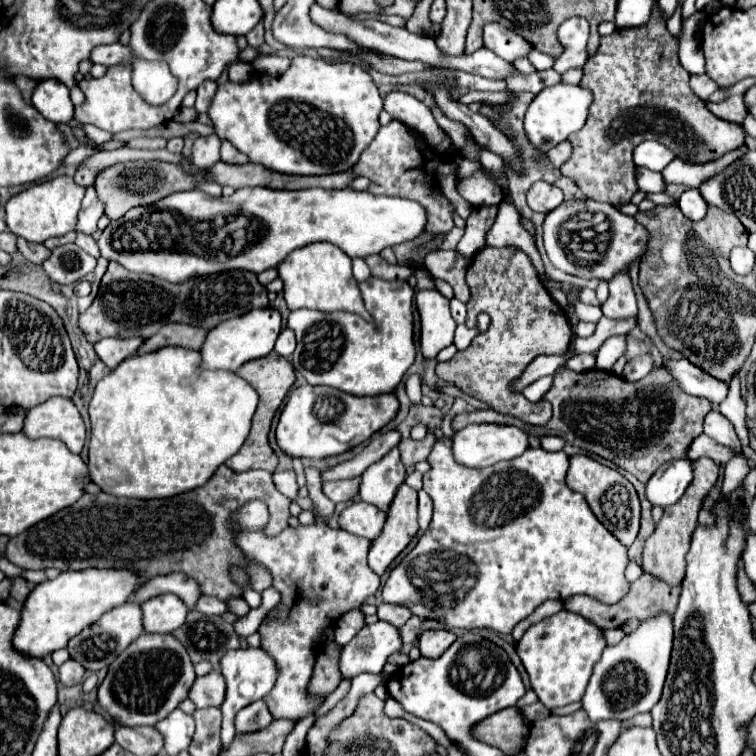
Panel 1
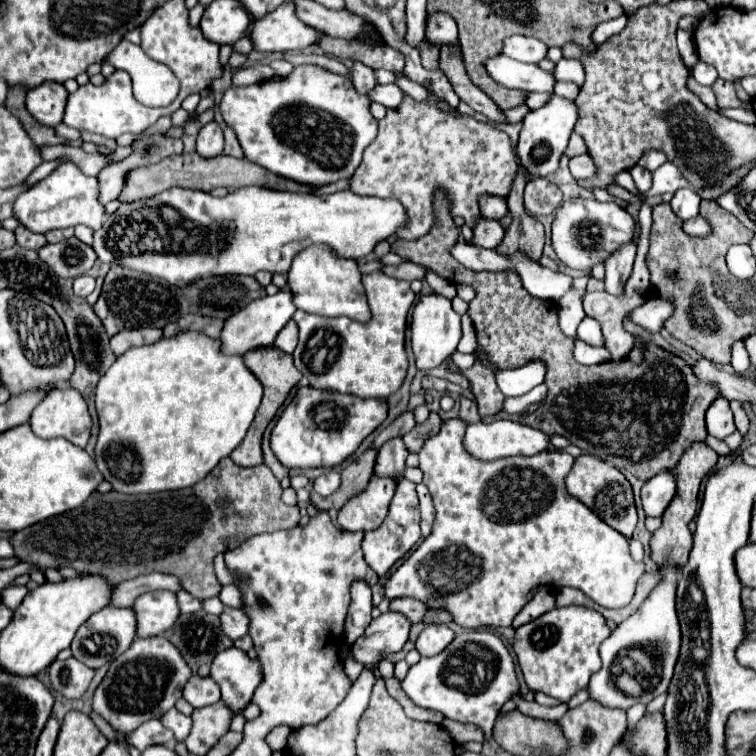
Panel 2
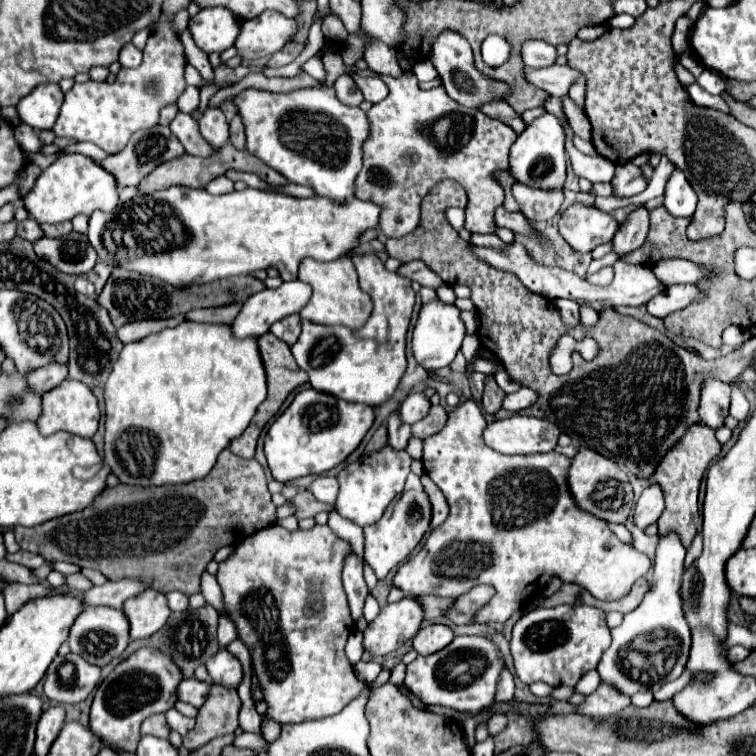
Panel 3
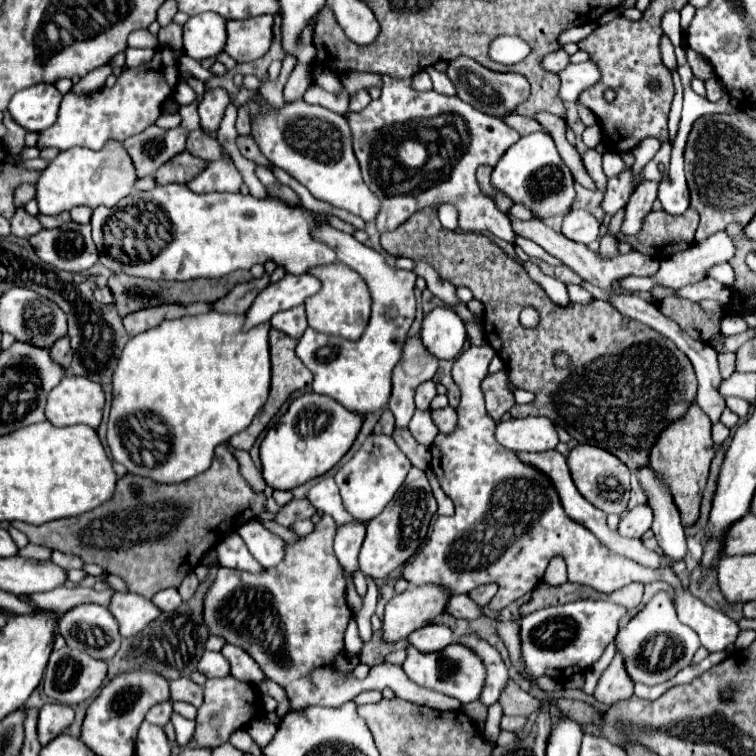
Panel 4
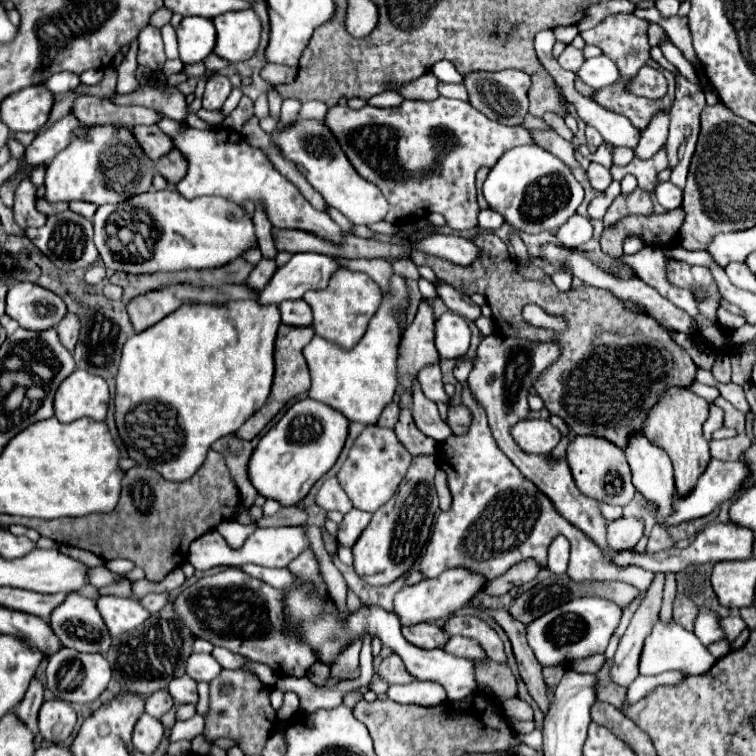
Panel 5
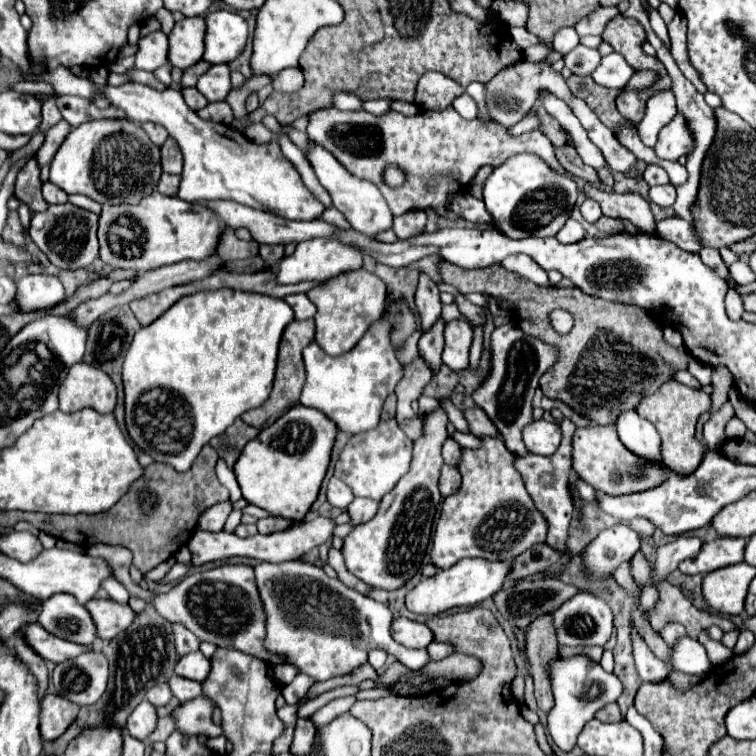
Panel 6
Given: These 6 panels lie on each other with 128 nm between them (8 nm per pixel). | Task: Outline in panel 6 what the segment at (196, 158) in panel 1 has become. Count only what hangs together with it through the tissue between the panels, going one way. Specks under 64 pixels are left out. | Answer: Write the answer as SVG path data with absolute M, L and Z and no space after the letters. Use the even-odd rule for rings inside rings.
M214 64L208 72L204 72L196 84L196 88L206 96L208 102L224 100L230 92L230 68L228 64Z

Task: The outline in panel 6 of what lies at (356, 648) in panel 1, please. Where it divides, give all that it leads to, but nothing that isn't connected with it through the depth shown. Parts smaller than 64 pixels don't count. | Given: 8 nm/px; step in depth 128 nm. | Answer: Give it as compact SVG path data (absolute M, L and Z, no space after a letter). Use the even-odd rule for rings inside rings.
M464 558L452 568L438 570L434 576L424 578L414 590L408 592L406 596L406 606L408 610L416 614L426 614L426 616L436 616L444 610L450 610L454 606L476 606L482 600L494 596L506 582L508 574L512 572L510 562L492 562L484 558Z

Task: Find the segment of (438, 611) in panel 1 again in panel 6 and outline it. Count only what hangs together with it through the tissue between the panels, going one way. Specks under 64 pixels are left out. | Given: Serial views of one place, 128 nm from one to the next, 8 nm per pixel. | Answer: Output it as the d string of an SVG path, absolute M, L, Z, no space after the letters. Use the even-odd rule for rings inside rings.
M484 438L482 448L464 450L458 468L462 486L456 494L444 498L432 538L430 556L440 570L472 556L486 560L514 560L530 546L544 542L548 524L536 510L512 460L514 458L500 438ZM702 632L702 634L700 634L698 642L706 648L710 662L714 662L714 664L722 664L724 660L732 658L732 654L734 654L734 652L732 652L730 648L726 648L722 642L712 642L712 640L706 636L706 632Z

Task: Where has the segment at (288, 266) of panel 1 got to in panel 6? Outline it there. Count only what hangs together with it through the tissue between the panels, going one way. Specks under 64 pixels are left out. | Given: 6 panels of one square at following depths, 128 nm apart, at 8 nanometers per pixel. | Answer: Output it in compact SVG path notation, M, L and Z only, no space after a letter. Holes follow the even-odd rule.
M360 268L356 272L344 272L320 288L310 290L308 298L318 308L314 316L318 346L330 356L340 356L350 352L368 332L368 328L382 316L386 308L386 286L376 274Z

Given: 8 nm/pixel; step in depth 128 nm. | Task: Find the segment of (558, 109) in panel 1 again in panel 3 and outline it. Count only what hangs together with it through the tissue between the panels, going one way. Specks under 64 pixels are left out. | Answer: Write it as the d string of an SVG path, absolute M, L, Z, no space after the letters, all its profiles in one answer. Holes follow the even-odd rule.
M544 114L534 120L512 144L510 148L510 176L518 184L528 184L530 188L544 188L544 190L564 190L566 182L566 156L564 156L564 128L562 122L554 114Z

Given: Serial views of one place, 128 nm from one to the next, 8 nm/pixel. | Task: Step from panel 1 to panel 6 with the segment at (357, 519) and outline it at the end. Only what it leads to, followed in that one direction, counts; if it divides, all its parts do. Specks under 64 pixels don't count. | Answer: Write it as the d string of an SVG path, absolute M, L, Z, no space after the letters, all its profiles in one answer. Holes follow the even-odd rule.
M394 418L382 420L374 430L360 432L348 440L334 466L334 476L344 480L356 496L382 500L382 496L390 492L396 482L408 472L408 466L412 462L412 446L412 440L402 432Z

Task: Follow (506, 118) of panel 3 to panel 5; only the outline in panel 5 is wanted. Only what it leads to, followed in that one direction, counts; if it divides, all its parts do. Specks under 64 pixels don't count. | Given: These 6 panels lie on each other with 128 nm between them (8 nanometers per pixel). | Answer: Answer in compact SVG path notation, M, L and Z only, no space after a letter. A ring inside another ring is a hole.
M548 130L548 132L532 132L532 136L534 136L536 144L544 146L544 150L548 150L548 152L554 154L556 158L560 158L568 168L572 168L572 170L580 168L580 162L578 162L576 156L574 156L574 146L572 146L572 142L564 140L562 136L558 136L558 134L552 132L552 130Z

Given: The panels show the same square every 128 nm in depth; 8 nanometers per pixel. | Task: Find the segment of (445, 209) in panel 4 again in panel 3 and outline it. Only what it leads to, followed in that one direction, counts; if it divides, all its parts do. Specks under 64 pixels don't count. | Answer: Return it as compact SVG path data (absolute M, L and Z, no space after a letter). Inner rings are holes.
M452 207L447 209L446 217L449 224L457 231L464 227L465 212L464 209Z

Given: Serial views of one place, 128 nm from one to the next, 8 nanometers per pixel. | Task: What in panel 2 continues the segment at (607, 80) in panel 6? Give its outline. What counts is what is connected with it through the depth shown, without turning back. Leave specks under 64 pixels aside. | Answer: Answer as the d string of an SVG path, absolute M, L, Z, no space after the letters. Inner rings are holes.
M504 54L486 60L488 74L506 88L520 88L526 92L554 92L556 76L554 72L546 72L536 64L524 64L512 60Z

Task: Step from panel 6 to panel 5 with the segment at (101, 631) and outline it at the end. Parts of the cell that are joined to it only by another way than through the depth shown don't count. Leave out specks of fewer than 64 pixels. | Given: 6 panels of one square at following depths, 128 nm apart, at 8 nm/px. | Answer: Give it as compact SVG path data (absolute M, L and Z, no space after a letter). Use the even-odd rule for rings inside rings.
M100 596L96 608L110 632L110 636L120 636L136 626L140 626L150 614L134 598L120 596Z

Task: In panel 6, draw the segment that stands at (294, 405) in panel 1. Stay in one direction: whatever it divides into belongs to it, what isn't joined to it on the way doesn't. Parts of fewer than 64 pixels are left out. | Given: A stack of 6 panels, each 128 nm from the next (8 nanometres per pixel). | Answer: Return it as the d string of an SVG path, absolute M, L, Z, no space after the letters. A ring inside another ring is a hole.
M302 404L292 406L274 424L260 430L260 434L250 440L240 452L234 464L234 474L244 500L266 510L272 516L280 516L290 522L302 522L312 502L316 500L320 484L326 476L334 438L336 426L332 420L328 420L316 408Z

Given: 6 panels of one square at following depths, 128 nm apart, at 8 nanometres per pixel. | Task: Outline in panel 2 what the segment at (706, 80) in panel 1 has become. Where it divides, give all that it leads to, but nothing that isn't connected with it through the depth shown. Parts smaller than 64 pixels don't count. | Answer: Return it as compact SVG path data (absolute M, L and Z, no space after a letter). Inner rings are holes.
M716 80L712 84L712 90L716 94L716 100L718 100L718 106L720 108L742 108L742 110L750 110L752 112L752 100L748 102L742 102L736 92L734 92L734 86L732 82L726 82L726 80Z

